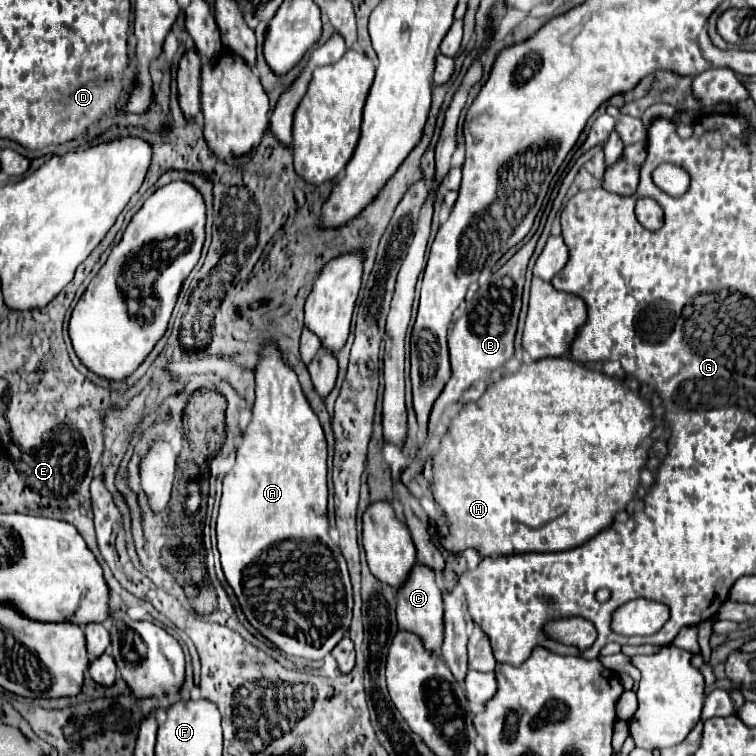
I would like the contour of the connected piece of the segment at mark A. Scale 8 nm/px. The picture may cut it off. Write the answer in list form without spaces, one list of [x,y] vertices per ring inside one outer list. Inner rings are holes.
[[[267,344],[261,352],[261,362],[257,366],[257,372],[255,372],[255,406],[253,406],[253,418],[247,426],[247,430],[243,432],[243,442],[239,444],[237,448],[237,464],[235,468],[225,476],[223,480],[223,498],[221,498],[221,506],[219,506],[219,516],[217,516],[217,542],[219,542],[219,552],[221,552],[221,564],[223,564],[223,572],[225,572],[225,578],[227,582],[231,584],[233,592],[237,594],[239,598],[239,604],[247,616],[247,620],[265,636],[269,638],[279,650],[283,650],[285,654],[289,656],[299,656],[299,658],[309,658],[309,660],[321,660],[325,654],[329,654],[335,644],[347,634],[349,630],[349,624],[351,624],[351,610],[353,610],[353,596],[351,596],[351,582],[349,582],[349,574],[347,574],[347,568],[345,568],[345,562],[343,562],[343,556],[341,556],[341,550],[335,546],[335,542],[329,538],[329,518],[327,518],[327,442],[325,442],[325,434],[323,434],[323,428],[319,424],[319,418],[315,416],[315,412],[311,410],[309,402],[305,400],[303,392],[301,392],[301,386],[297,382],[297,376],[293,370],[289,370],[289,366],[285,366],[281,362],[281,354],[279,350],[273,346],[273,344]],[[283,540],[295,540],[295,542],[307,542],[307,544],[313,544],[313,542],[321,542],[325,546],[329,546],[329,550],[333,552],[335,558],[329,558],[329,560],[323,560],[327,566],[325,566],[325,582],[321,582],[321,556],[315,556],[315,564],[307,564],[309,562],[309,556],[299,556],[299,574],[281,574],[281,566],[289,562],[279,562],[279,564],[273,564],[269,562],[269,548],[273,544],[279,544]],[[315,594],[319,596],[319,604],[321,604],[321,620],[315,618]]]

